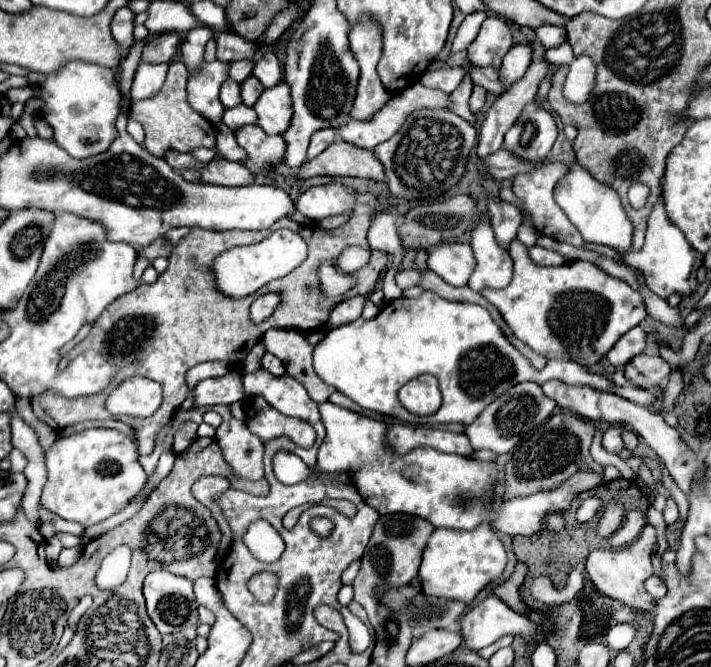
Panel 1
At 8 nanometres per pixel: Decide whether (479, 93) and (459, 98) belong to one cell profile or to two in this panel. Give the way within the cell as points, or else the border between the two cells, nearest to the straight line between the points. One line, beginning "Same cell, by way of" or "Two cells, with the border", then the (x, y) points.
Two cells, with the border (475, 85), (473, 87), (473, 92), (469, 103), (472, 112), (476, 115)

